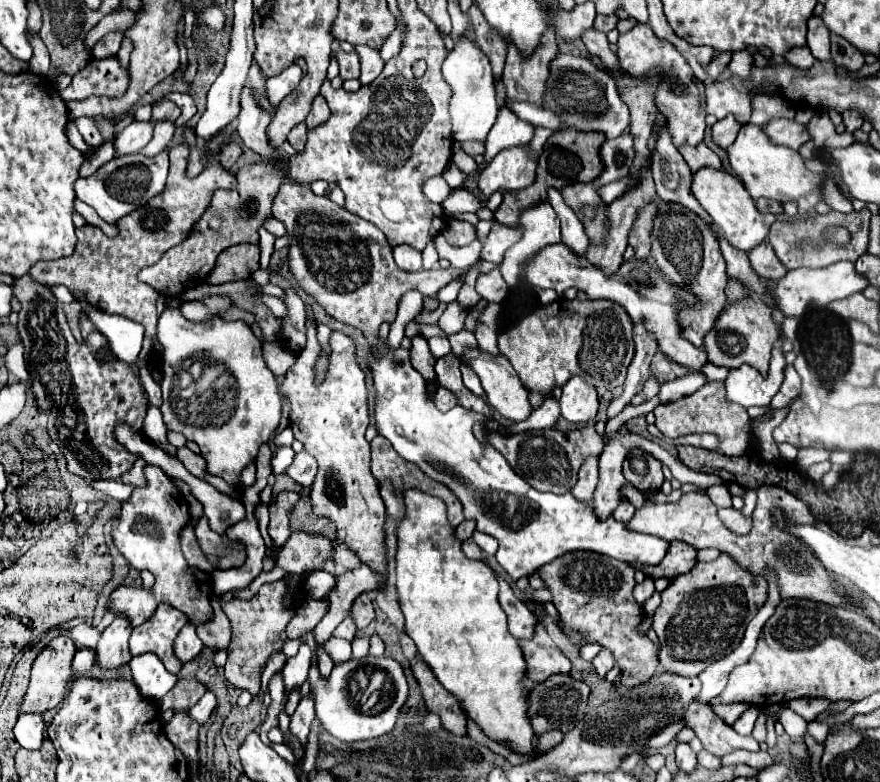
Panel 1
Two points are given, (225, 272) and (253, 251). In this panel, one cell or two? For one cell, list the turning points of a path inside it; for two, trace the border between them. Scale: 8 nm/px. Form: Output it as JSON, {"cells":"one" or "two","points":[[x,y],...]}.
{"cells":"one","points":[[227,270]]}

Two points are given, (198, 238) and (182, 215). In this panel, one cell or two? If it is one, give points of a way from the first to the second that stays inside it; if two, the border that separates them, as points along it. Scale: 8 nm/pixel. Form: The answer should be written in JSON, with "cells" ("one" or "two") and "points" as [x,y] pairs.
{"cells":"two","points":[[151,266],[160,260],[166,250],[177,246],[188,237],[192,226],[202,217],[206,208],[210,205],[216,190],[230,188]]}

